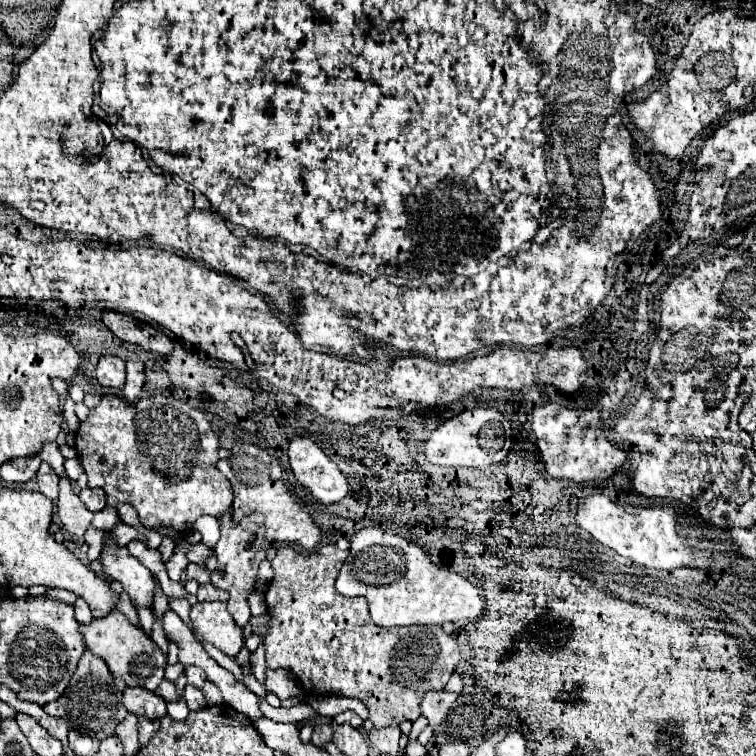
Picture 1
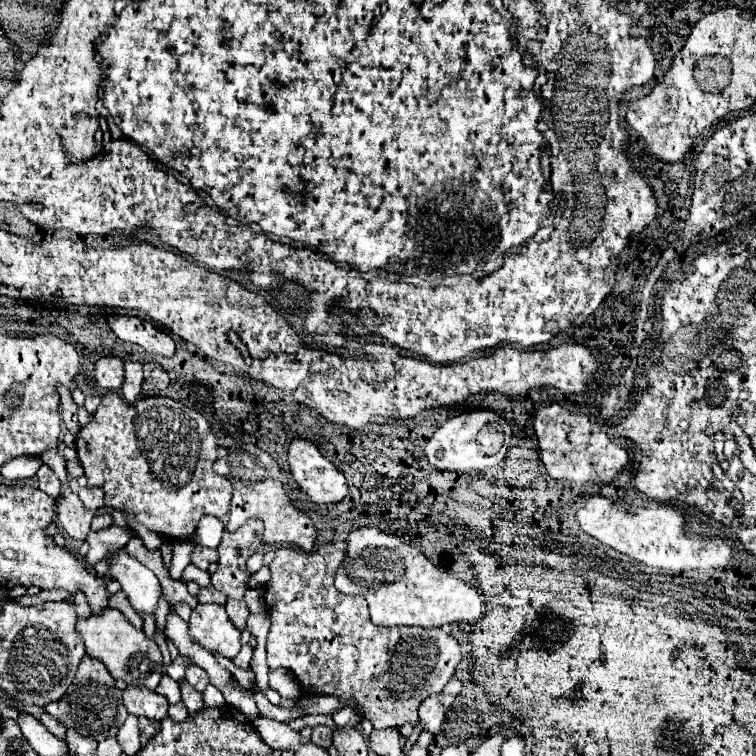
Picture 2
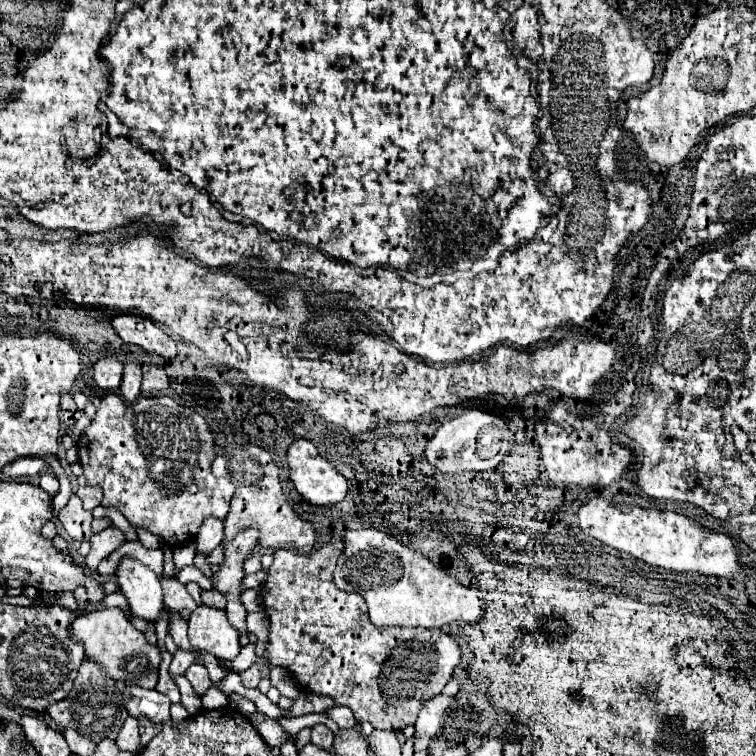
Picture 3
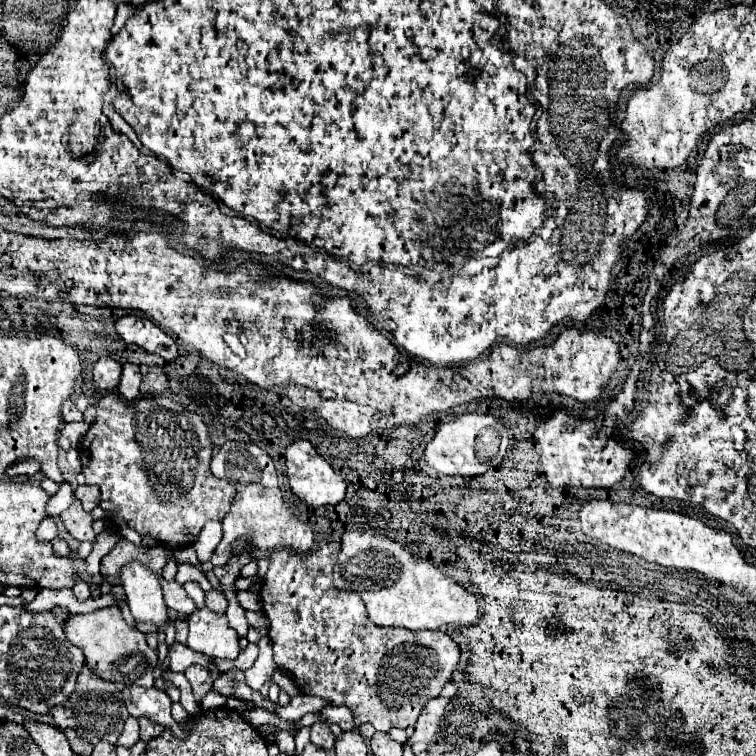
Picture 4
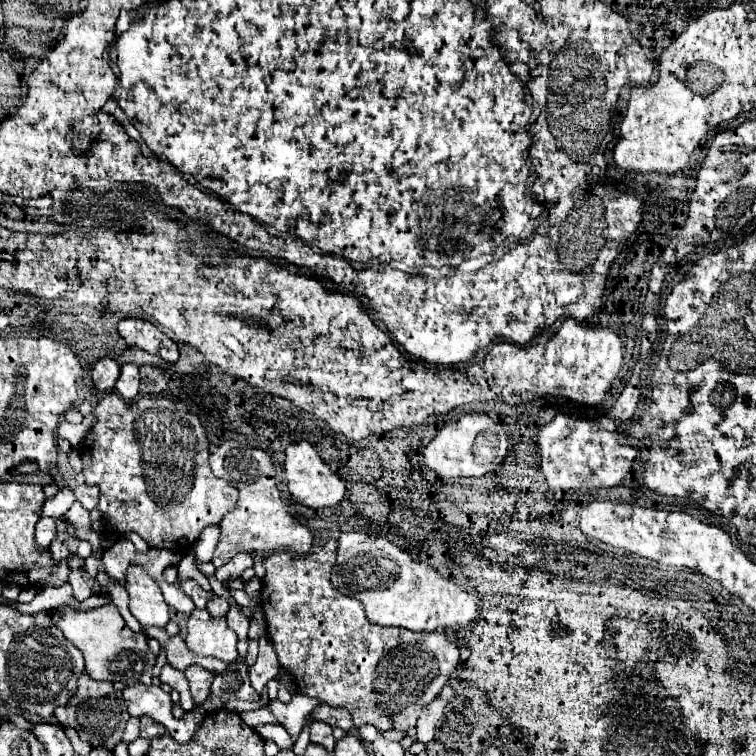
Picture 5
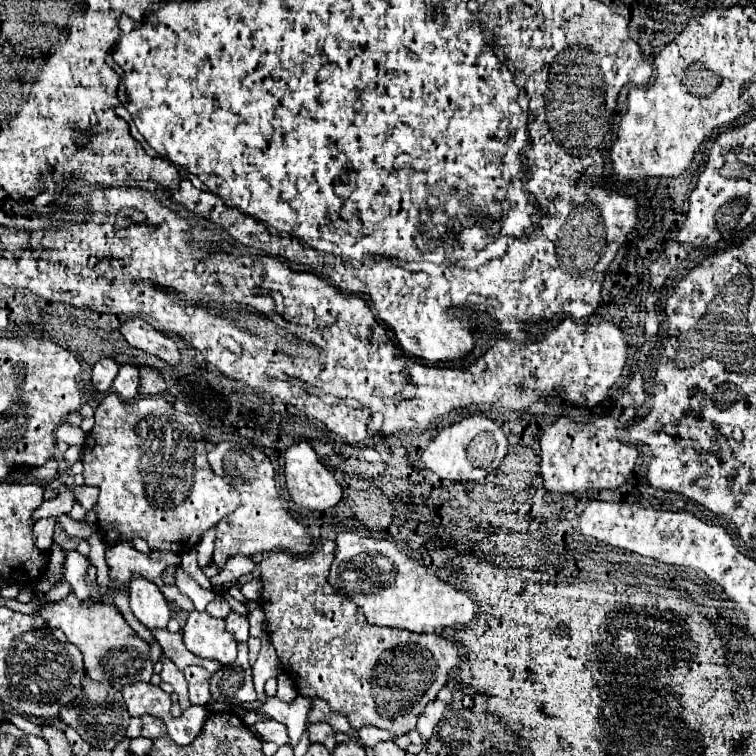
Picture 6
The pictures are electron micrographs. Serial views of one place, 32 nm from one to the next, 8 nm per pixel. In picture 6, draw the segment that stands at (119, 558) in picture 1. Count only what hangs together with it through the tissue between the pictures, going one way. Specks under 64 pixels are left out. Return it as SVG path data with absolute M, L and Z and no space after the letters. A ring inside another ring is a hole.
M134 574L134 578L130 578L128 592L130 610L146 628L166 628L170 620L170 608L160 588L152 580Z

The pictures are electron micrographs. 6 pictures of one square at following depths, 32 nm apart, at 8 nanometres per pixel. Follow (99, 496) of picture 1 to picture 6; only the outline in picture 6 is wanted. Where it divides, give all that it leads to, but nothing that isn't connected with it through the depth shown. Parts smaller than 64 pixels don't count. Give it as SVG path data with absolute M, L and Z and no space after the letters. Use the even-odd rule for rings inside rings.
M76 486L72 492L74 492L76 500L78 500L86 510L92 510L92 508L96 506L98 488L94 488L94 486Z

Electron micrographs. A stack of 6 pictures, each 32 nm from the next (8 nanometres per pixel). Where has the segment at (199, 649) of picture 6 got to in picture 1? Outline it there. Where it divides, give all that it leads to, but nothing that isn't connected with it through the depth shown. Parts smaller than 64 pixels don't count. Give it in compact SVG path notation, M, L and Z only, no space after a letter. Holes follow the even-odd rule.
M196 602L190 612L196 634L220 648L226 656L236 656L244 646L244 634L226 610L226 602Z

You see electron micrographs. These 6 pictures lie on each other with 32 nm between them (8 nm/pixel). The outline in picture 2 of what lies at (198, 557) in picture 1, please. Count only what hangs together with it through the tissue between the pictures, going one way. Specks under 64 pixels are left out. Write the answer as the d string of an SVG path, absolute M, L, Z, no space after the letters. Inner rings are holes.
M199 545L195 546L192 554L192 563L201 570L208 571L209 564L218 561L217 549L201 548Z

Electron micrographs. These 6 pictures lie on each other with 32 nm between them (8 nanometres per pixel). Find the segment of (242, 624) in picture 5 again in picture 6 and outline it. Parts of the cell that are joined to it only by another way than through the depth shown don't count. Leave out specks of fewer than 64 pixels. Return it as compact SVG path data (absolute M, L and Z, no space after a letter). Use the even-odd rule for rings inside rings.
M230 612L230 616L226 618L226 628L236 636L238 642L246 642L248 640L248 618L238 614L238 612Z

